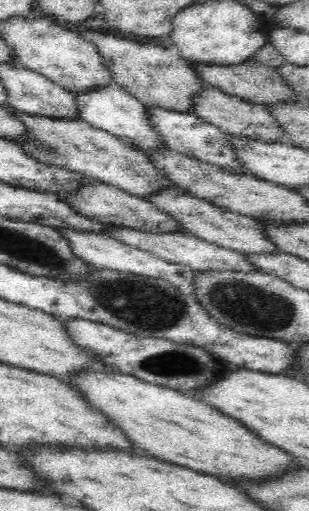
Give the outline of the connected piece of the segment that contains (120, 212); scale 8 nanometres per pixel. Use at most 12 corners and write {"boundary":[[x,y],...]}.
{"boundary":[[79,180],[57,192],[91,221],[145,232],[181,231],[173,217],[141,197]]}

